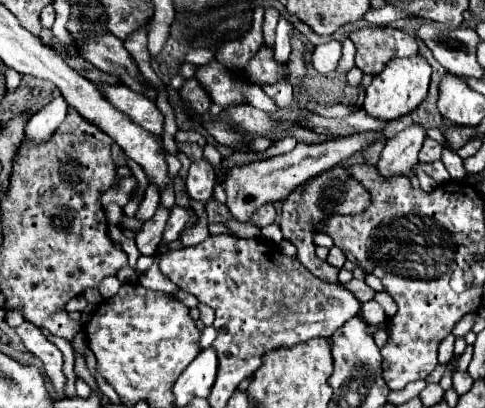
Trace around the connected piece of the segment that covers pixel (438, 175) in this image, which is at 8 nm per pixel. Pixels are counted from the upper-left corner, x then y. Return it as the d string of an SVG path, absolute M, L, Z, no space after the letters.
M442 160L440 162L430 162L430 164L422 164L422 162L418 162L416 166L414 166L414 174L418 174L418 172L426 172L428 176L432 176L438 184L442 184L444 180L450 180L450 174L448 174L448 170L444 168L444 164L442 164Z

